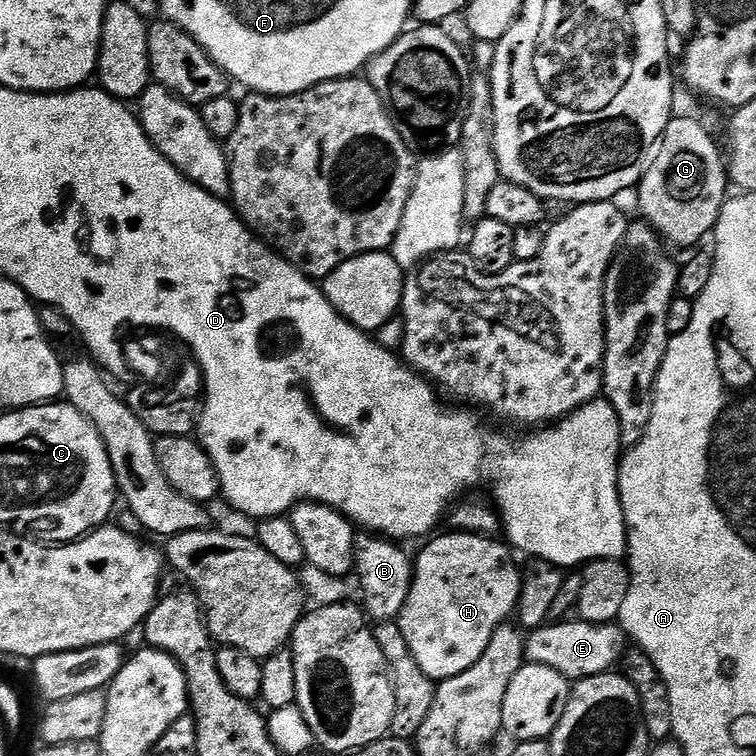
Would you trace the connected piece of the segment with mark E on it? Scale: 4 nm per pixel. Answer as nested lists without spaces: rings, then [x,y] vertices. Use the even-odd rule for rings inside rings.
[[[579,618],[546,622],[541,628],[531,629],[524,642],[524,658],[527,663],[550,666],[550,670],[558,670],[558,674],[570,682],[613,671],[621,663],[625,651],[626,637],[619,623],[595,624]]]

